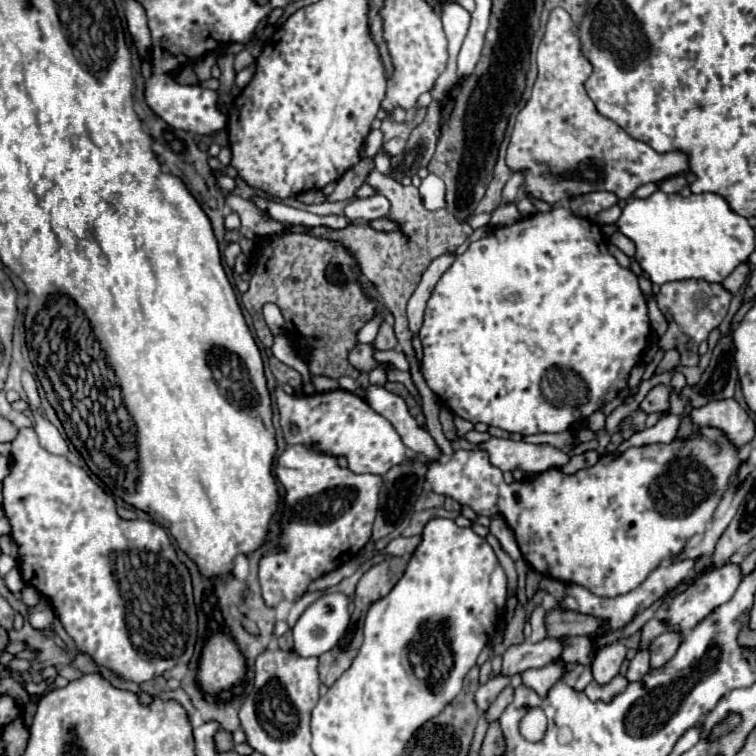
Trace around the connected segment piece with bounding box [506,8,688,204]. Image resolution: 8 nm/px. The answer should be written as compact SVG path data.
M562 8L552 10L538 48L538 78L532 98L516 118L506 152L508 168L526 170L524 192L548 204L558 204L564 198L592 190L608 190L628 200L642 184L658 184L670 176L684 174L688 170L688 156L684 152L660 154L598 114L584 90L590 72L590 62L580 54L570 14Z

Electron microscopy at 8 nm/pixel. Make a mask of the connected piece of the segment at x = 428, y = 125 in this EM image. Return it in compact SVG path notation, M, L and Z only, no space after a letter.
M432 100L424 120L410 132L404 152L398 158L392 158L392 178L402 180L404 176L414 176L422 166L428 166L438 144L438 120L440 106L436 100Z

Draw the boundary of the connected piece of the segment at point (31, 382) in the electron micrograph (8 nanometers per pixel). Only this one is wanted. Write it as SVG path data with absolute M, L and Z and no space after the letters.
M24 370L24 372L22 372L22 386L24 386L26 394L28 394L28 400L30 400L30 408L32 408L32 410L36 410L36 408L40 406L40 398L38 398L36 380L34 380L34 376L32 376L28 370Z

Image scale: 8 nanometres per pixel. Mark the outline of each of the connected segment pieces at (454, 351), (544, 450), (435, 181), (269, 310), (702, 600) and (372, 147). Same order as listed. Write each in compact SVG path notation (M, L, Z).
M556 206L550 212L536 212L512 226L494 228L482 240L476 240L468 246L464 254L456 258L456 262L442 274L438 284L432 290L432 296L426 306L424 324L420 328L420 340L424 348L422 356L422 374L432 392L440 398L440 402L464 420L472 424L484 422L488 426L498 426L508 432L518 432L522 436L540 434L540 432L564 432L574 426L574 422L588 418L596 410L600 410L606 402L614 400L618 390L628 384L628 374L632 366L640 360L642 350L648 344L650 322L648 322L648 306L646 298L638 286L636 274L632 270L622 268L614 256L608 252L606 236L602 228L586 218L574 216L566 206Z
M466 438L460 440L460 446L466 450L472 448L482 448L490 452L490 462L500 468L502 472L506 470L516 470L520 468L522 472L532 472L538 474L550 466L564 466L568 464L570 456L550 444L528 444L524 440L504 440L504 438L490 438L488 442L480 446L472 446Z
M428 174L422 184L420 184L420 196L422 196L422 202L428 210L438 210L438 208L446 208L446 188L444 188L444 182L434 176L434 174Z
M264 304L264 320L272 334L280 334L284 326L284 318L280 314L280 308L276 304Z
M724 564L722 568L704 574L686 592L682 592L680 596L676 596L670 602L670 608L668 608L668 614L666 614L664 620L676 632L684 632L684 630L694 628L694 624L698 624L698 620L706 618L714 608L718 608L720 604L724 604L726 600L730 600L730 596L734 596L740 580L742 580L742 572L740 572L740 566L738 564Z
M371 130L366 137L364 146L362 146L362 150L360 152L361 158L374 158L380 150L382 143L383 133L381 130Z

